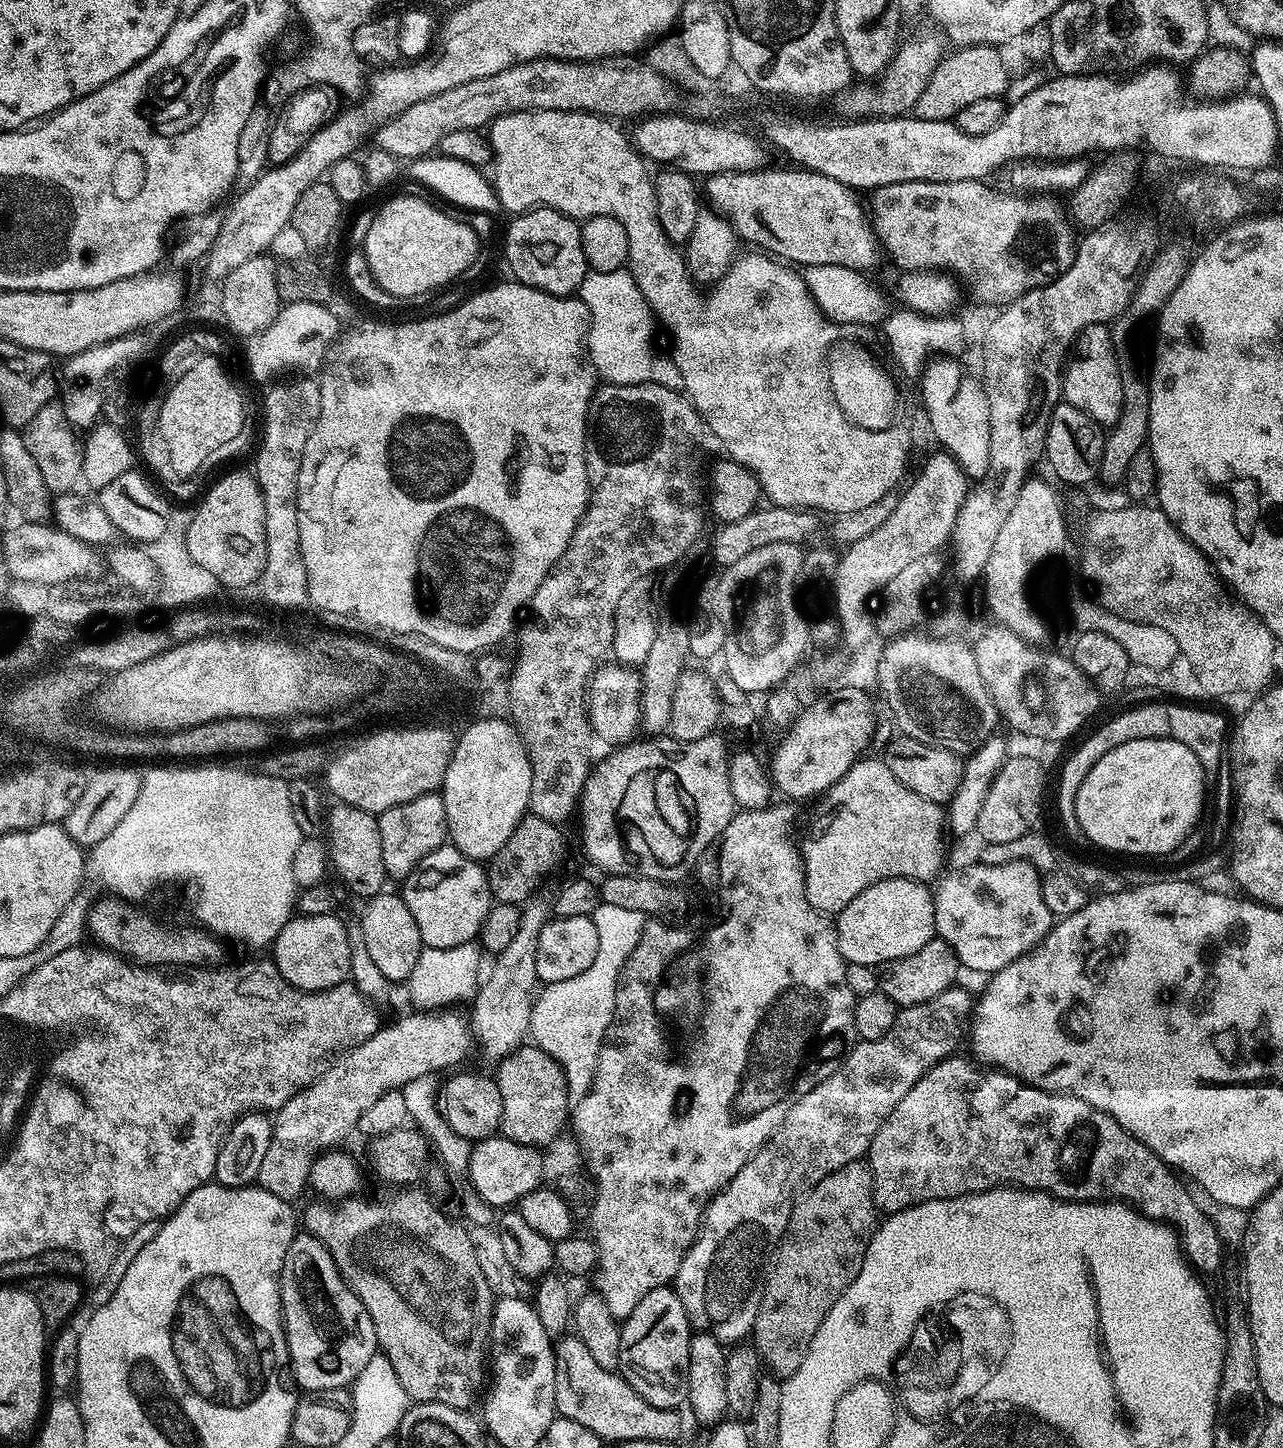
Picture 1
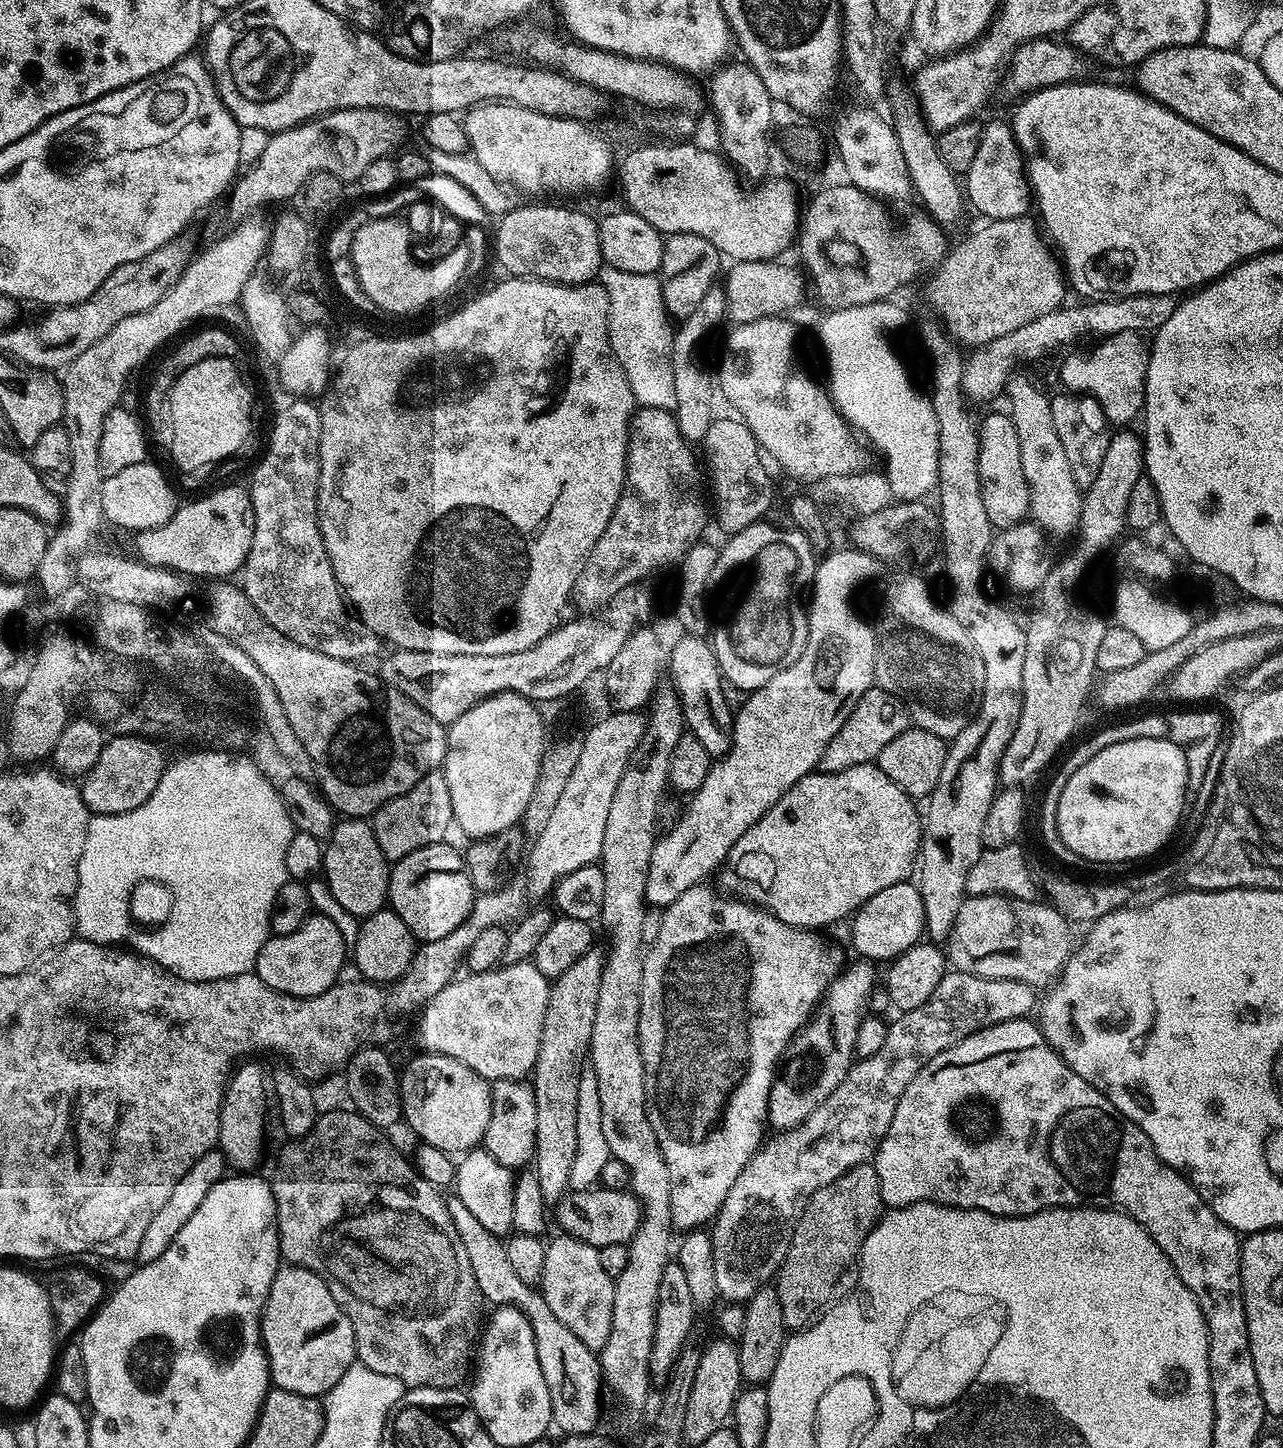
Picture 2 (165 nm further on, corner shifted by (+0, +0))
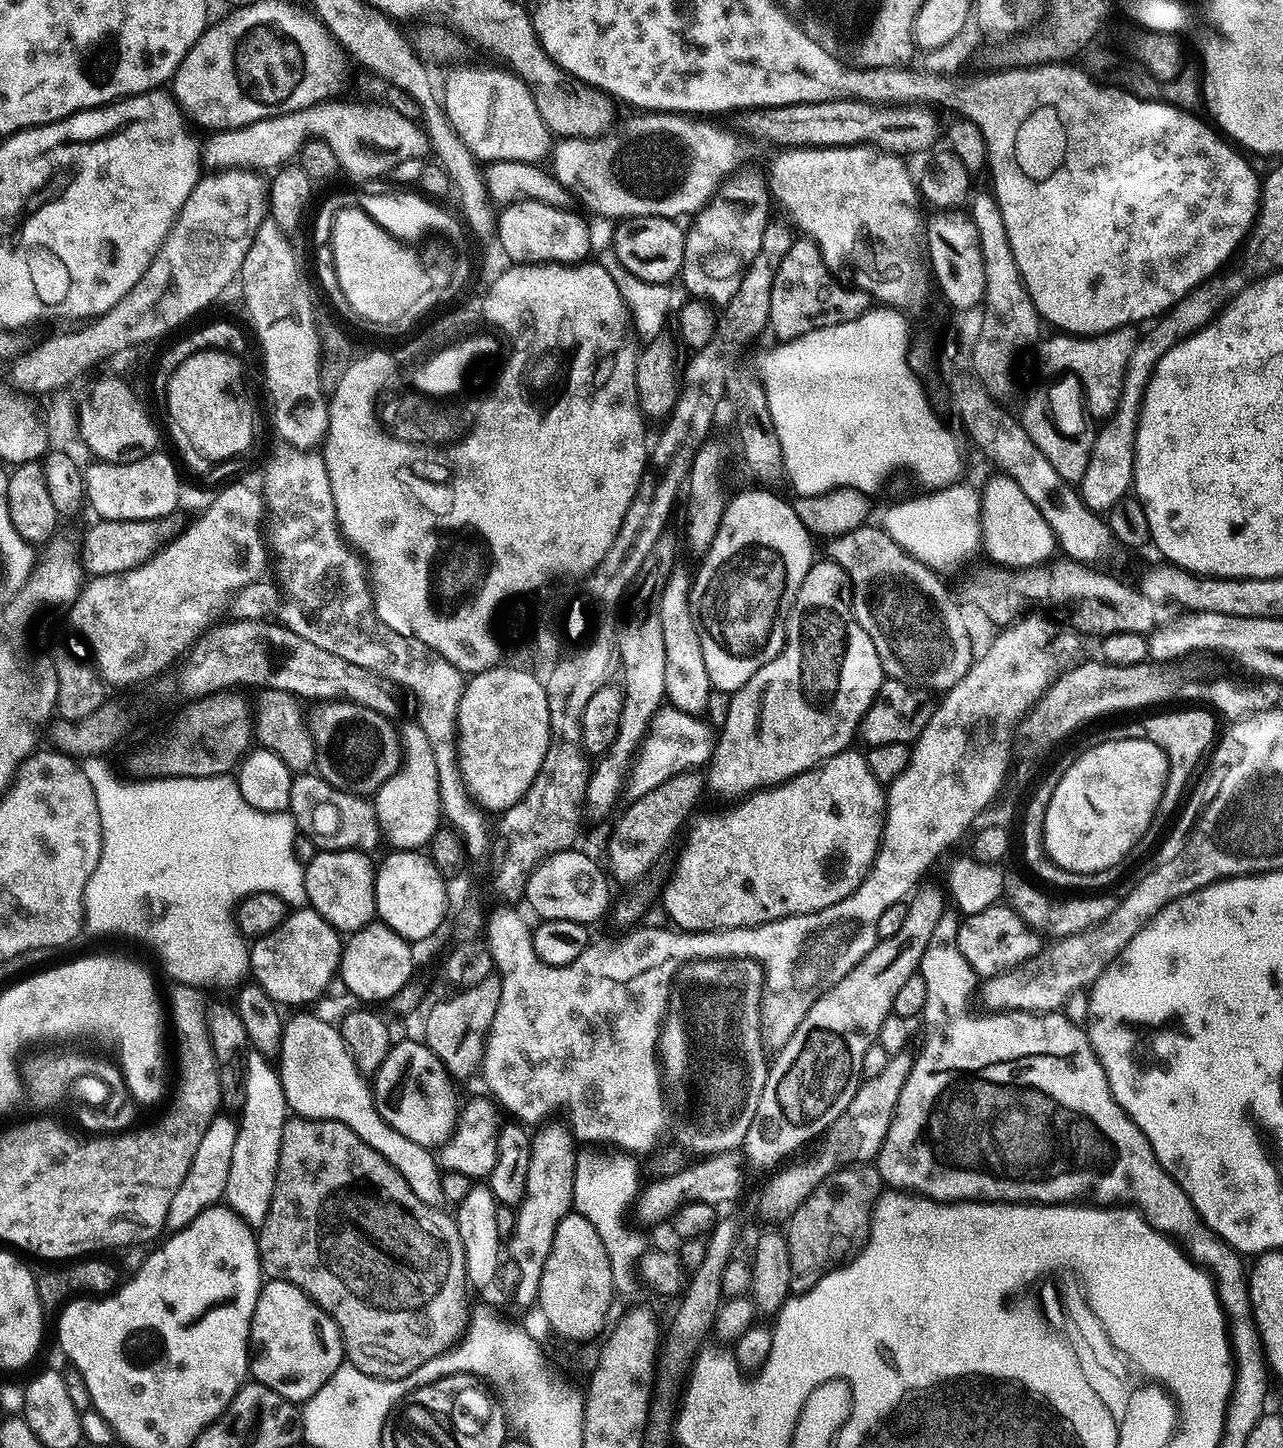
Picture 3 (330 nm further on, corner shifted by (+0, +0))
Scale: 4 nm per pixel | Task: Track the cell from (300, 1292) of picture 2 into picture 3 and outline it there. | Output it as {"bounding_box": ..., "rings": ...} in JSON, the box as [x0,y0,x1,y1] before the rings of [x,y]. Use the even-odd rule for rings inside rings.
{"bounding_box":[250,1280,345,1402],"rings":[[[268,1280],[258,1294],[250,1326],[250,1376],[255,1383],[270,1386],[282,1398],[293,1402],[303,1402],[318,1394],[328,1379],[345,1363],[344,1339],[340,1337],[338,1326],[317,1306],[298,1286],[285,1280]]]}

